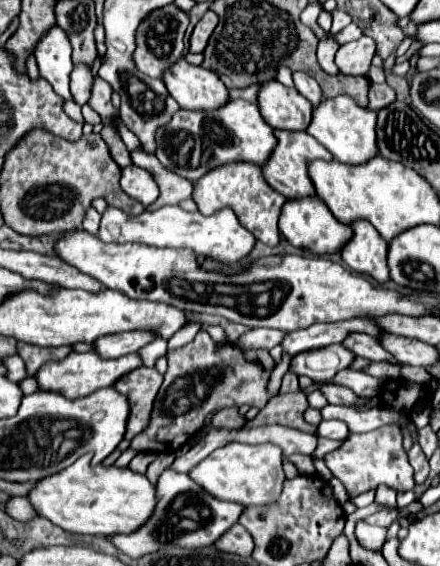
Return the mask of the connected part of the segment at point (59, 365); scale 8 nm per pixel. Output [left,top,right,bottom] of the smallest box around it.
[36,351,142,399]

